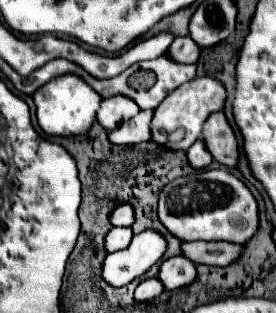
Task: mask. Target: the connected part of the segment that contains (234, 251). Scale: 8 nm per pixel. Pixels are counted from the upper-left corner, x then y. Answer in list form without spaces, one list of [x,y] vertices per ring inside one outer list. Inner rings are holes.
[[[197,240],[197,242],[183,242],[181,250],[195,264],[229,266],[239,260],[245,246],[231,244],[231,242],[201,242],[201,240]]]

